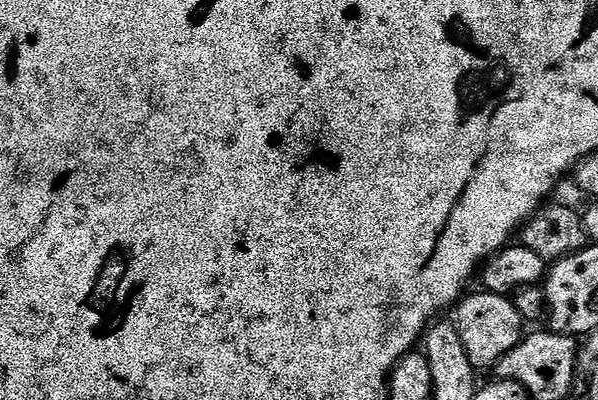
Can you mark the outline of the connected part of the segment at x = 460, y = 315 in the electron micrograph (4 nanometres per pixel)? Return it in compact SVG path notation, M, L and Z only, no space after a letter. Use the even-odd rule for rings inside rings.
M479 290L471 296L465 295L455 305L450 320L455 324L458 337L462 340L466 354L476 370L495 369L497 362L514 346L518 346L526 335L526 321L518 314L515 299L499 296L487 290Z

